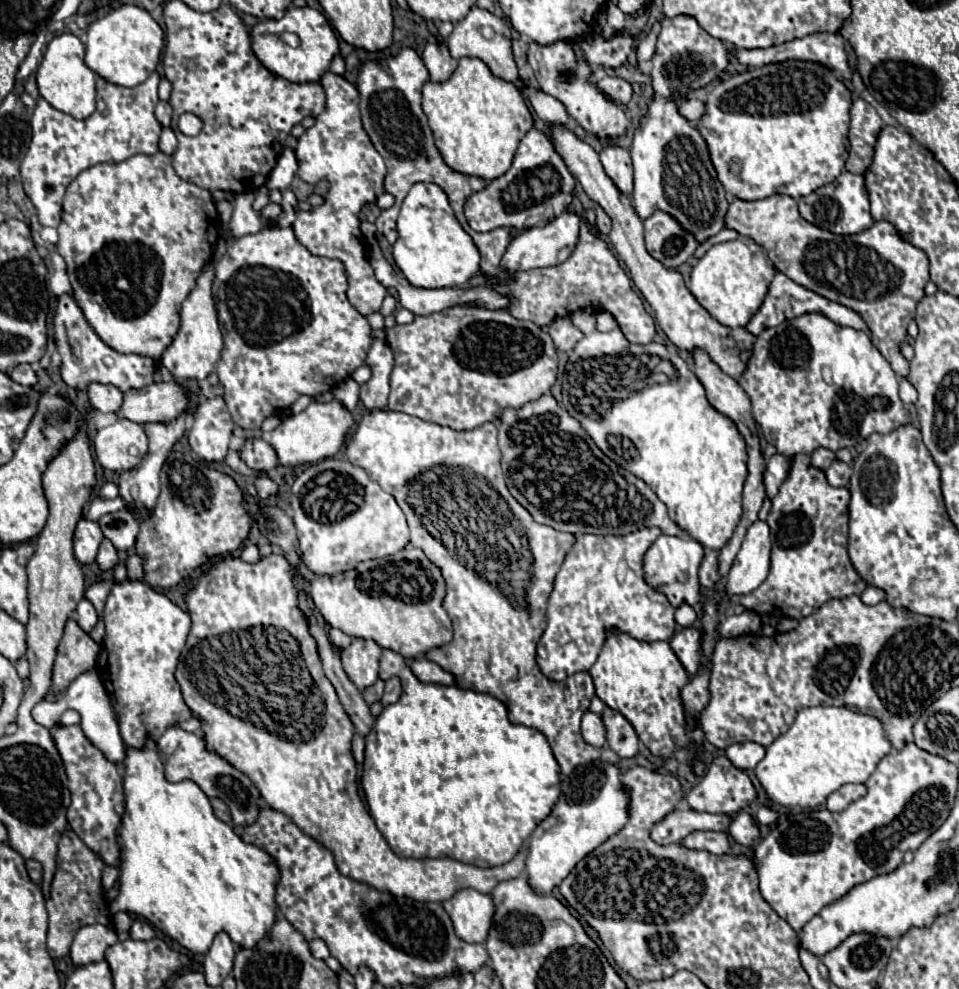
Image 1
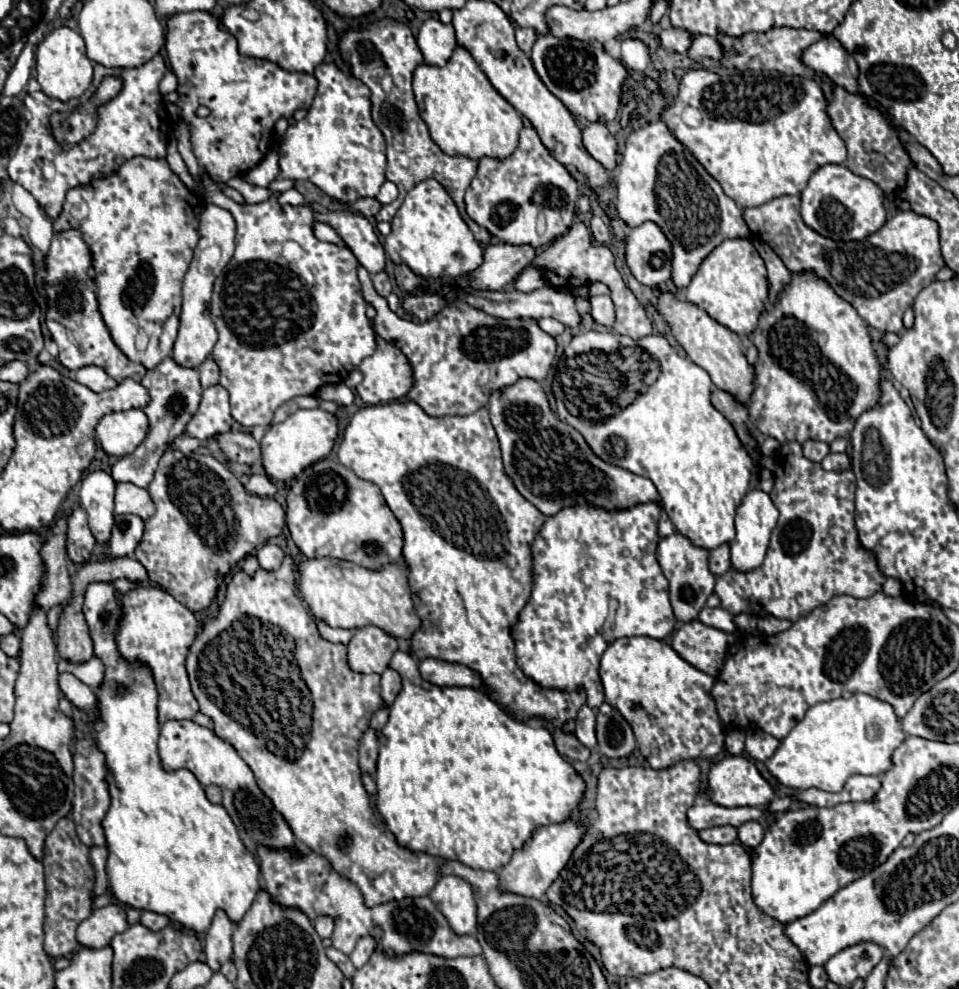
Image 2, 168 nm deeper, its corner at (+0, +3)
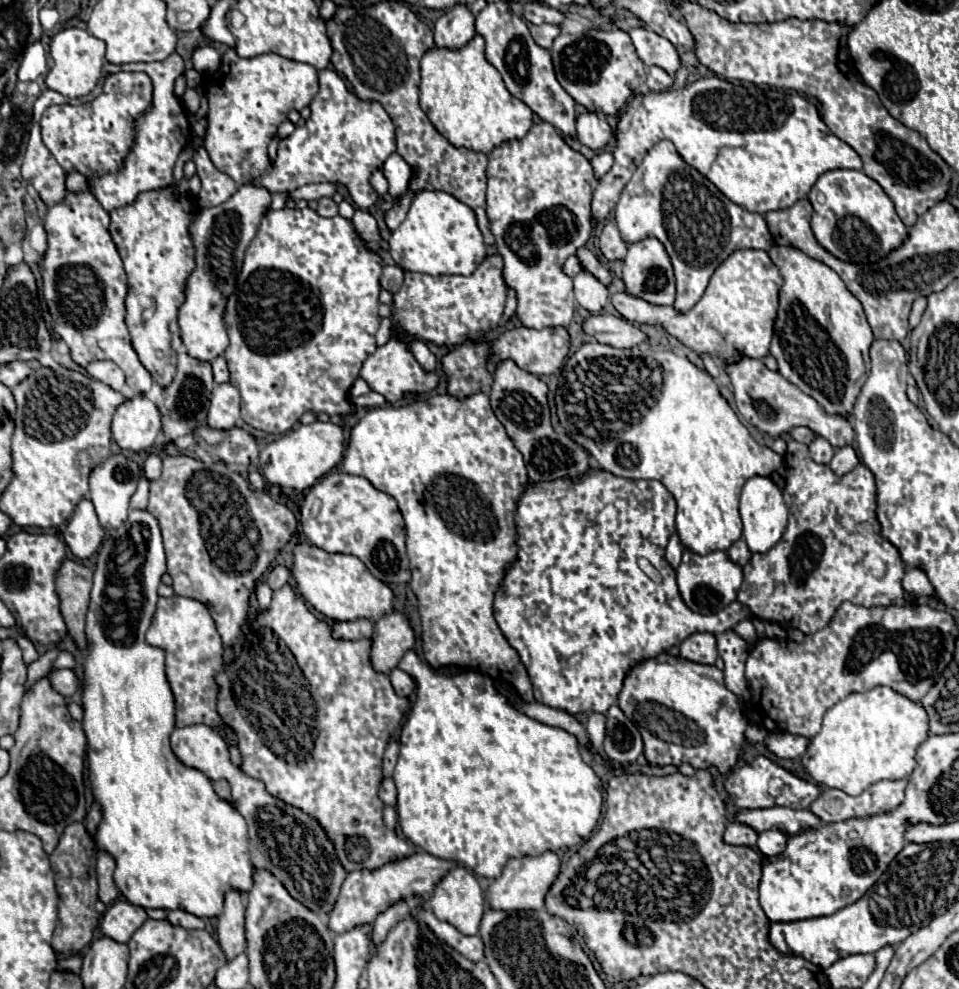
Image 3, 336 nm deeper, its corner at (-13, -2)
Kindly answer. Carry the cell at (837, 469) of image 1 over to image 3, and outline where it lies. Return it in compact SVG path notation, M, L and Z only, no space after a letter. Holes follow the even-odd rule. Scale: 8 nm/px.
M844 446L844 448L836 450L836 454L834 454L834 458L832 458L832 462L828 466L834 470L834 474L844 476L844 474L852 472L858 466L858 462L860 460L858 460L854 448L852 446Z

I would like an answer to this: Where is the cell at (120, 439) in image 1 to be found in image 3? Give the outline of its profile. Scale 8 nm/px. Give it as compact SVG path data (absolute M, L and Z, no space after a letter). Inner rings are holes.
M134 396L118 406L112 420L112 436L122 450L144 454L160 432L160 412L146 396Z

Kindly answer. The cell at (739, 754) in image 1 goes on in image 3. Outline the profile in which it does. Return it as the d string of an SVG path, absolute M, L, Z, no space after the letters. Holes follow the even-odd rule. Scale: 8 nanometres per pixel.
M772 732L768 736L768 750L778 758L786 758L786 760L800 758L806 752L806 746L808 746L808 738L798 738L794 734Z

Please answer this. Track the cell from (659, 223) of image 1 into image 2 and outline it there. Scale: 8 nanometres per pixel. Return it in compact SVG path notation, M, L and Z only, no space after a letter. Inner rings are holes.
M647 221L627 233L625 263L631 275L651 289L671 279L671 245L655 223Z

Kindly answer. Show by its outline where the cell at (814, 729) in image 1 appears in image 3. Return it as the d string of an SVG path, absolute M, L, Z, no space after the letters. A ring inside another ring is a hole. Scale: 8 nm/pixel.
M876 686L862 694L848 694L824 714L822 730L810 738L800 764L816 784L858 796L874 782L908 778L916 768L916 748L926 738L928 726L922 706L886 686Z

